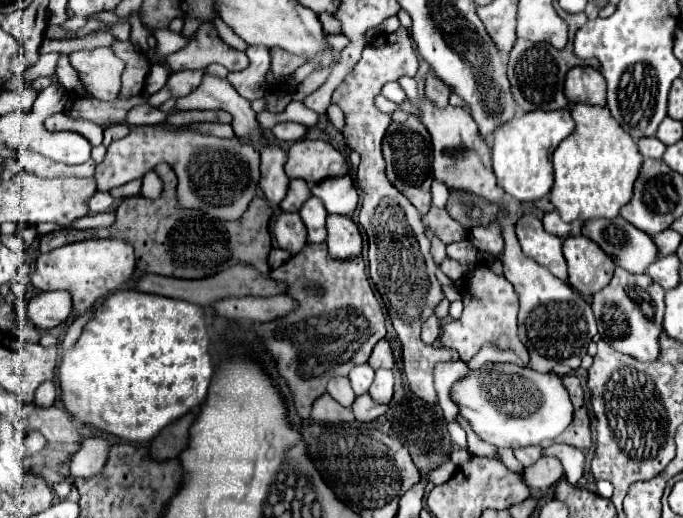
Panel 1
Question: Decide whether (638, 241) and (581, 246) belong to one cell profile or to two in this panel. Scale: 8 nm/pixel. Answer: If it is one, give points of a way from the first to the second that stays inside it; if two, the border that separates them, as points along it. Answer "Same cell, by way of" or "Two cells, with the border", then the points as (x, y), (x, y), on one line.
Two cells, with the border (582, 234), (599, 245), (609, 257), (612, 257), (616, 266)

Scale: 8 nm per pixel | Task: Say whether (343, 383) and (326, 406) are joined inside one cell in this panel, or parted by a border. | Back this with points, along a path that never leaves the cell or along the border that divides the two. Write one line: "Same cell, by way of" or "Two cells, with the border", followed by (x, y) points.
Two cells, with the border (327, 392), (331, 397), (333, 397), (333, 399), (335, 399), (335, 401), (338, 401), (341, 405), (350, 408)

